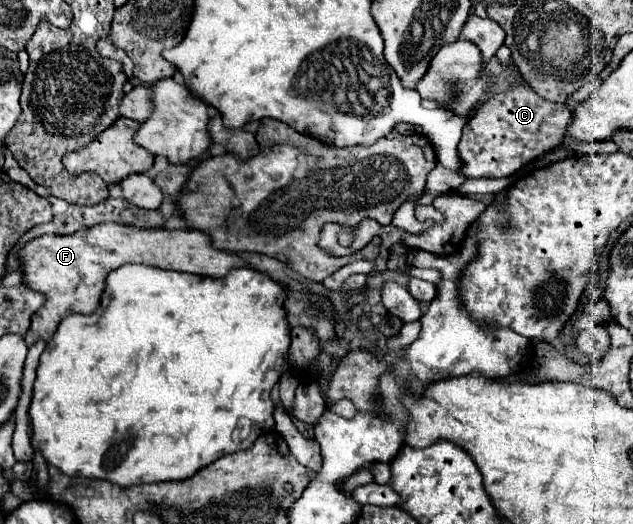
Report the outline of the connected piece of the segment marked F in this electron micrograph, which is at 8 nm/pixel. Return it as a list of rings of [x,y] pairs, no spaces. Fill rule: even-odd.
[[[98,224],[72,236],[40,236],[20,250],[24,264],[24,282],[46,296],[46,304],[34,314],[26,342],[32,346],[38,338],[50,340],[58,322],[66,314],[92,314],[102,300],[106,276],[124,264],[150,264],[164,270],[190,272],[198,276],[224,278],[232,268],[248,268],[250,264],[238,254],[212,246],[208,234],[200,230],[164,230],[136,228],[122,224]]]

